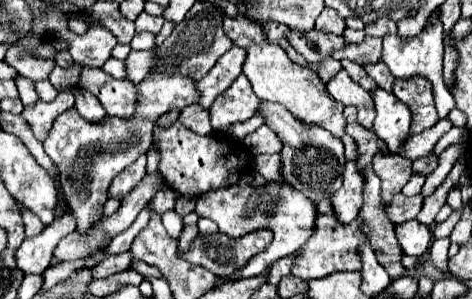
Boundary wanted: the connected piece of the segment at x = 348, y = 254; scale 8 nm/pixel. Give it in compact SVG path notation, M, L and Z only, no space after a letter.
M330 199L316 203L316 209L318 209L318 219L316 219L314 235L300 249L300 255L296 257L294 267L292 267L292 275L300 277L304 281L310 281L310 279L326 277L326 275L338 273L338 271L360 271L362 261L358 255L358 247L364 241L368 241L366 233L362 231L362 219L354 219L348 225L338 223L338 219L334 219L334 207L330 207Z

